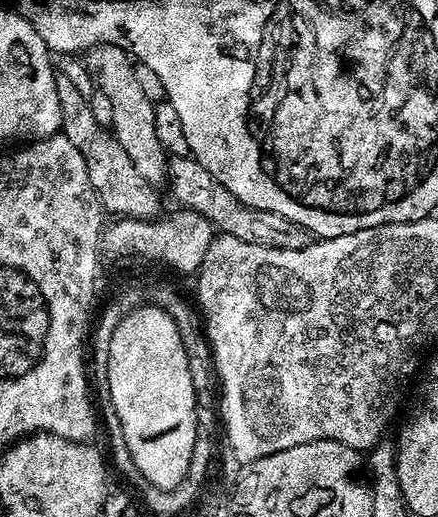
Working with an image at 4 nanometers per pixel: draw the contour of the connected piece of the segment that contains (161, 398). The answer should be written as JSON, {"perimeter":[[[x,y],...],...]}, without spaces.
{"perimeter":[[[134,307],[119,322],[111,337],[107,377],[110,381],[109,402],[115,413],[119,413],[119,425],[123,425],[123,447],[133,458],[132,466],[156,487],[175,487],[189,467],[197,433],[196,391],[191,381],[187,353],[183,353],[183,337],[179,337],[175,320],[161,307]]]}

